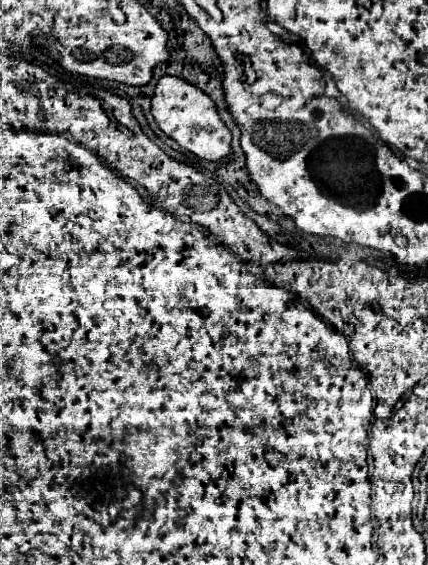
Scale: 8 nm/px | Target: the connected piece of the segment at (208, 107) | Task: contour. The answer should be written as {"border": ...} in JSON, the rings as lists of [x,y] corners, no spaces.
{"border":[[[165,75],[163,79],[159,79],[151,98],[151,115],[155,117],[157,127],[167,137],[177,141],[183,149],[195,153],[199,159],[219,161],[231,151],[231,131],[217,115],[211,97],[179,77]]]}

